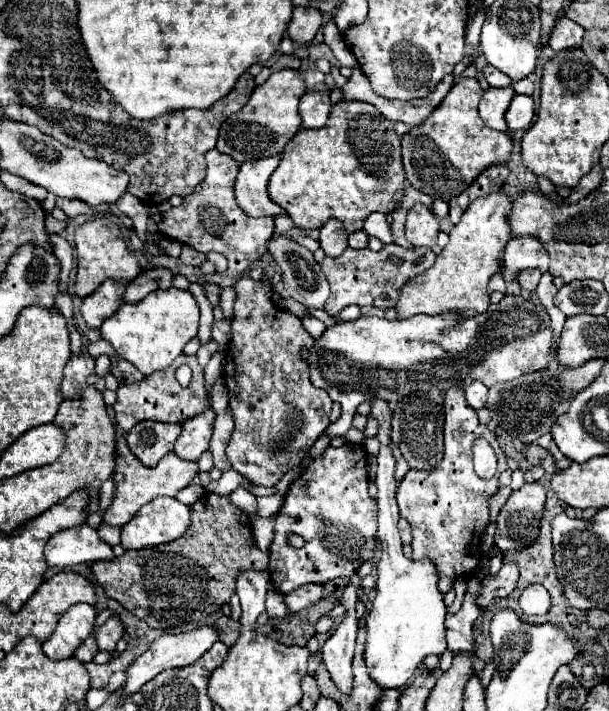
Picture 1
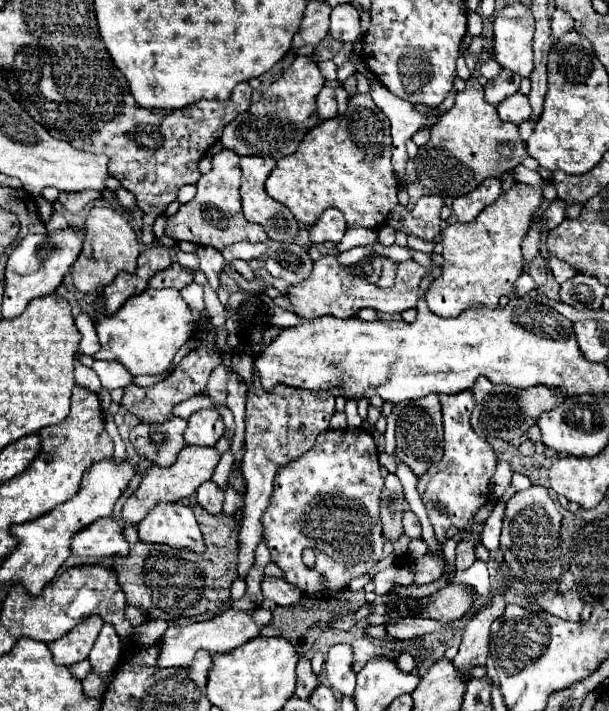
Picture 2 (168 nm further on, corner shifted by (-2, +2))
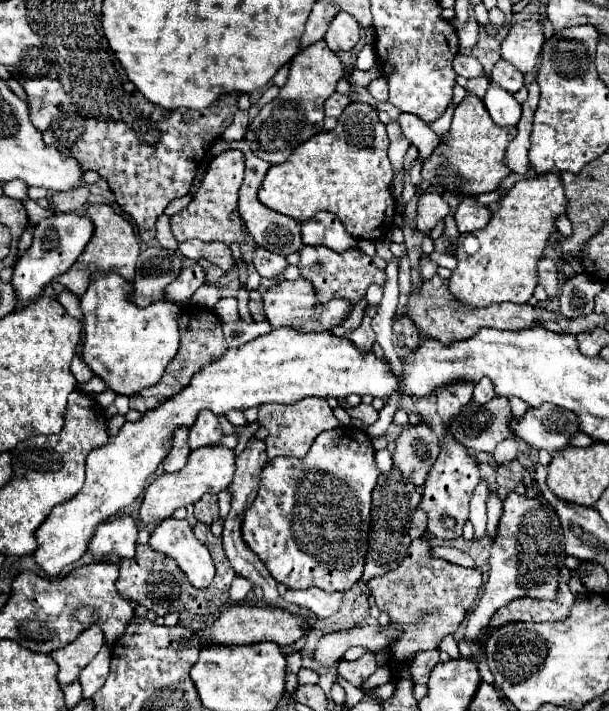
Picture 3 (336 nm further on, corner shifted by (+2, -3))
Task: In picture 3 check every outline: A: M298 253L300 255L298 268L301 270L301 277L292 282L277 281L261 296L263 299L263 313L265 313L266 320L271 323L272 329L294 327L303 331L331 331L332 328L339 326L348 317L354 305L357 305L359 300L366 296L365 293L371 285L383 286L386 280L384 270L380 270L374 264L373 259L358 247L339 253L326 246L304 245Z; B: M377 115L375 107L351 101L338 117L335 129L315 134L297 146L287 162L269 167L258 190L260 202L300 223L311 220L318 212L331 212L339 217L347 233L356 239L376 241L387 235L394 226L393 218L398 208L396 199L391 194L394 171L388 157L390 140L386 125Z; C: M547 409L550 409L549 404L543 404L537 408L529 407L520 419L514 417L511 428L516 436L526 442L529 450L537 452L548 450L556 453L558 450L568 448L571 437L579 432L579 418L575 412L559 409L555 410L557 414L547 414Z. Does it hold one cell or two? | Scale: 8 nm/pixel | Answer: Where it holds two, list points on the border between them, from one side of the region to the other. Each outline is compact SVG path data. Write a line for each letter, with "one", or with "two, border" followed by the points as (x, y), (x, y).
A: two, border (301, 277), (311, 282), (320, 301), (326, 301), (331, 297), (343, 297), (353, 305)
B: one
C: one

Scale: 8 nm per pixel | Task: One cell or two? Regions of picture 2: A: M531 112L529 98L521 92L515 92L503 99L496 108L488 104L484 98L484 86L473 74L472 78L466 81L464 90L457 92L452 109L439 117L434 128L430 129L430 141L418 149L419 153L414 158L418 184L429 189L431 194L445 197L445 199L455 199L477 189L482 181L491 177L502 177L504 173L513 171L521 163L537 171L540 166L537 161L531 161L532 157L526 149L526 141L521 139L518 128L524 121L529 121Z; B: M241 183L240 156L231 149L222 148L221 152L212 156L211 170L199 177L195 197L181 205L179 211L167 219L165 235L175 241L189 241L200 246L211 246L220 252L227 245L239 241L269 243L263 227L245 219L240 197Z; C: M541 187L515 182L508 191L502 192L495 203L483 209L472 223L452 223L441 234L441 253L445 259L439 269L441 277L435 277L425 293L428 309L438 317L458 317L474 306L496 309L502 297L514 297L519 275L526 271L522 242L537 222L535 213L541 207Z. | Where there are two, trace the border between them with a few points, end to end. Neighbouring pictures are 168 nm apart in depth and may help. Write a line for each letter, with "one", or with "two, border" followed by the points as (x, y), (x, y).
A: two, border (496, 107), (497, 114), (501, 120), (513, 122), (517, 126)
B: one
C: one

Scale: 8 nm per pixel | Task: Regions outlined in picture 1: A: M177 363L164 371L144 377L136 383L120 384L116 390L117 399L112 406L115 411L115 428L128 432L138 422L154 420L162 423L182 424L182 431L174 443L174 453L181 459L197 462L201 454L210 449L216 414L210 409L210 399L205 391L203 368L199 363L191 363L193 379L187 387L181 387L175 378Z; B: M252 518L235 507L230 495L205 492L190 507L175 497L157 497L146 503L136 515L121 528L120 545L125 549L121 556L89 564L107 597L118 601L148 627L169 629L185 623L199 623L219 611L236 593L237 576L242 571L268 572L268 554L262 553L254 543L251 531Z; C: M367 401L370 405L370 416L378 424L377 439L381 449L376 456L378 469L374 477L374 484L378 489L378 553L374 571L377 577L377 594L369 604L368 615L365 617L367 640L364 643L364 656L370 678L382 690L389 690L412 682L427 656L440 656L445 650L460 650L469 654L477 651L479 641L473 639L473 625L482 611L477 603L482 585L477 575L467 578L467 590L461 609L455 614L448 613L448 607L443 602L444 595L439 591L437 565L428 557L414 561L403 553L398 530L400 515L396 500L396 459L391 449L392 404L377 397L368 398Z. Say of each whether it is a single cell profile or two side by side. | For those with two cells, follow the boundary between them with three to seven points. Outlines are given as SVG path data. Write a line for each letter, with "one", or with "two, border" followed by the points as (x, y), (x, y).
A: two, border (209, 408), (202, 410), (191, 418), (185, 419), (181, 423)
B: two, border (190, 507), (190, 522), (179, 538), (154, 546), (125, 550)
C: two, border (448, 613), (444, 618), (447, 649)

